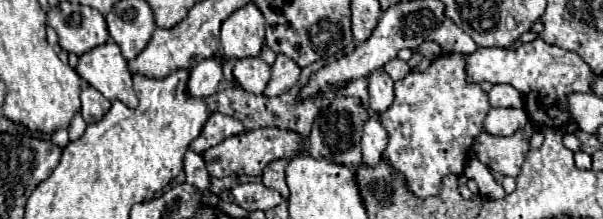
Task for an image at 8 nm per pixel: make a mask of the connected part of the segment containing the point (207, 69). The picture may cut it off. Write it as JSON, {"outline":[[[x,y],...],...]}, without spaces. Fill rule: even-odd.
{"outline":[[[208,58],[194,66],[190,70],[190,82],[186,84],[186,90],[190,90],[190,96],[194,98],[208,98],[214,92],[224,90],[220,86],[220,60]]]}

